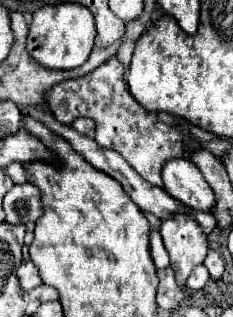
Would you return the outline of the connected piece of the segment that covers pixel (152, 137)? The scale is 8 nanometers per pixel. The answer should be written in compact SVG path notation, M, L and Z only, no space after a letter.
M110 57L106 63L96 67L84 77L78 79L66 79L54 85L50 93L46 93L46 103L52 111L52 115L64 123L72 125L76 117L90 117L96 123L96 141L102 147L118 151L132 167L134 171L146 179L148 183L162 187L160 171L162 167L176 157L184 157L184 143L182 133L176 125L166 125L158 121L156 113L150 113L142 109L134 97L130 95L126 81L124 81L124 65L118 61L118 57Z

